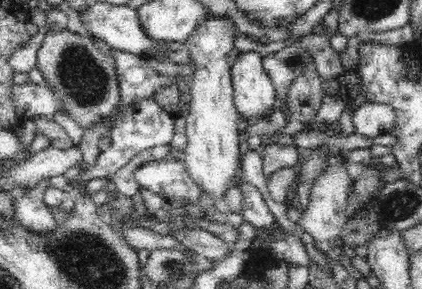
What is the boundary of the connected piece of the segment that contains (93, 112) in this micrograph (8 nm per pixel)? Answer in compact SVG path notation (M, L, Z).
M68 29L62 32L49 30L37 50L36 66L59 99L62 109L83 131L99 120L106 120L116 110L120 89L115 58L111 54L102 54L93 44L91 36L80 36Z

